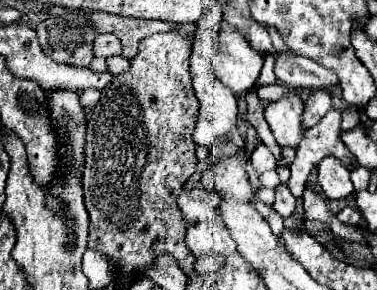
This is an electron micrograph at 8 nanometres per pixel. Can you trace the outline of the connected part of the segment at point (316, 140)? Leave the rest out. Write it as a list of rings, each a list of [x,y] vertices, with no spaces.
[[[328,111],[326,117],[318,125],[304,131],[304,137],[298,145],[296,161],[290,167],[290,171],[292,171],[290,181],[286,183],[290,193],[296,199],[302,197],[304,181],[308,179],[312,167],[316,167],[322,157],[332,155],[338,161],[342,161],[350,171],[356,167],[356,159],[346,149],[346,145],[342,145],[340,133],[342,133],[342,129],[340,129],[340,111]]]

